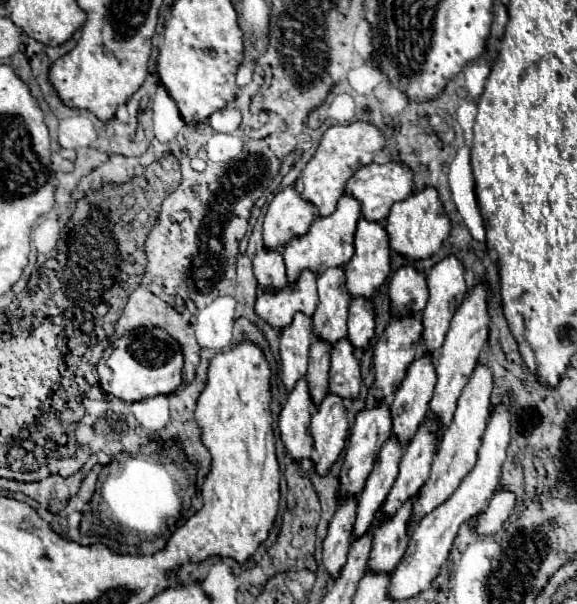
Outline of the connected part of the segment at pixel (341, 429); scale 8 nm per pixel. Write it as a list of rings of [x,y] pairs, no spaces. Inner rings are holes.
[[[327,394],[327,398],[319,404],[311,418],[311,436],[313,448],[317,456],[315,470],[319,476],[329,474],[331,466],[337,462],[339,454],[345,448],[345,440],[349,434],[349,424],[343,408],[343,400],[339,396]]]

